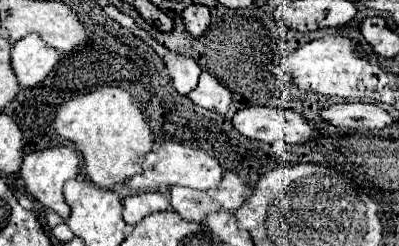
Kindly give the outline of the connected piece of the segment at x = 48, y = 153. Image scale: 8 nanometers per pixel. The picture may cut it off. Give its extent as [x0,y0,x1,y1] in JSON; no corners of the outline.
[20,146,78,220]

